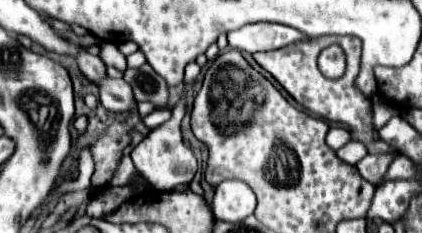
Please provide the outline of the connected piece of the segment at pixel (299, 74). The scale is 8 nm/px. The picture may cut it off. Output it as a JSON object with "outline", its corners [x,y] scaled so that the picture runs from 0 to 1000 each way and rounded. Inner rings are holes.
{"outline":[[[763,155],[763,163],[687,189],[678,206],[649,215],[649,223],[607,223],[602,258],[626,300],[635,300],[664,352],[664,369],[725,472],[735,472],[739,489],[773,506],[782,524],[825,532],[834,601],[858,609],[872,635],[872,661],[943,661],[924,618],[915,618],[910,601],[886,584],[891,549],[882,532],[882,446],[844,369],[844,335],[853,309],[853,172],[848,163],[839,163],[839,155]],[[782,189],[810,197],[810,215],[820,232],[820,309],[810,335],[796,335],[796,343],[773,335],[754,300],[754,266],[749,266],[754,232]]]}

